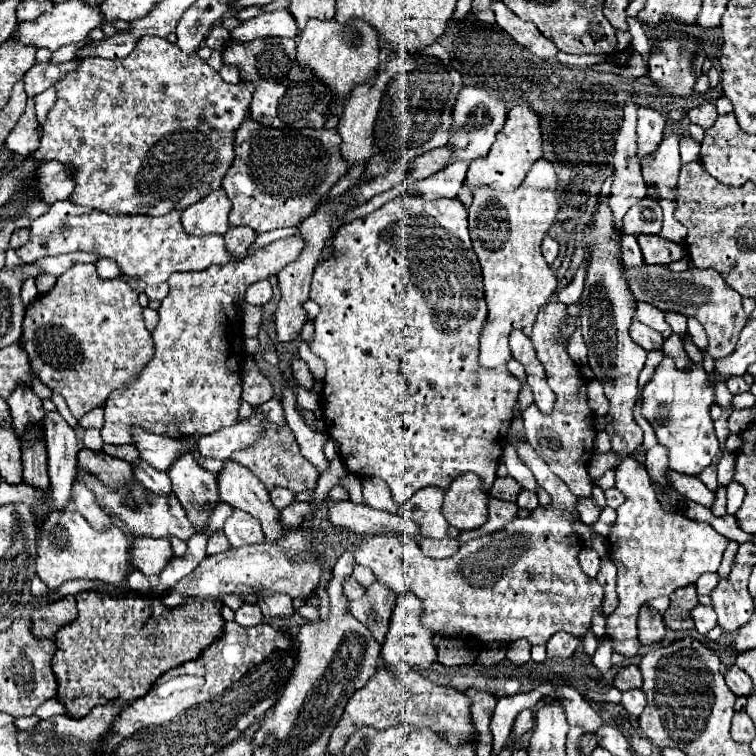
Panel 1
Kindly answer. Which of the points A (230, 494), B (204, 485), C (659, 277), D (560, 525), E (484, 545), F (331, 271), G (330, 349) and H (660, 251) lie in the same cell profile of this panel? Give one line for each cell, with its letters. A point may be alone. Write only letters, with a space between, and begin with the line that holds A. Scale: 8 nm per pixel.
A
B
C
D E
F G
H

